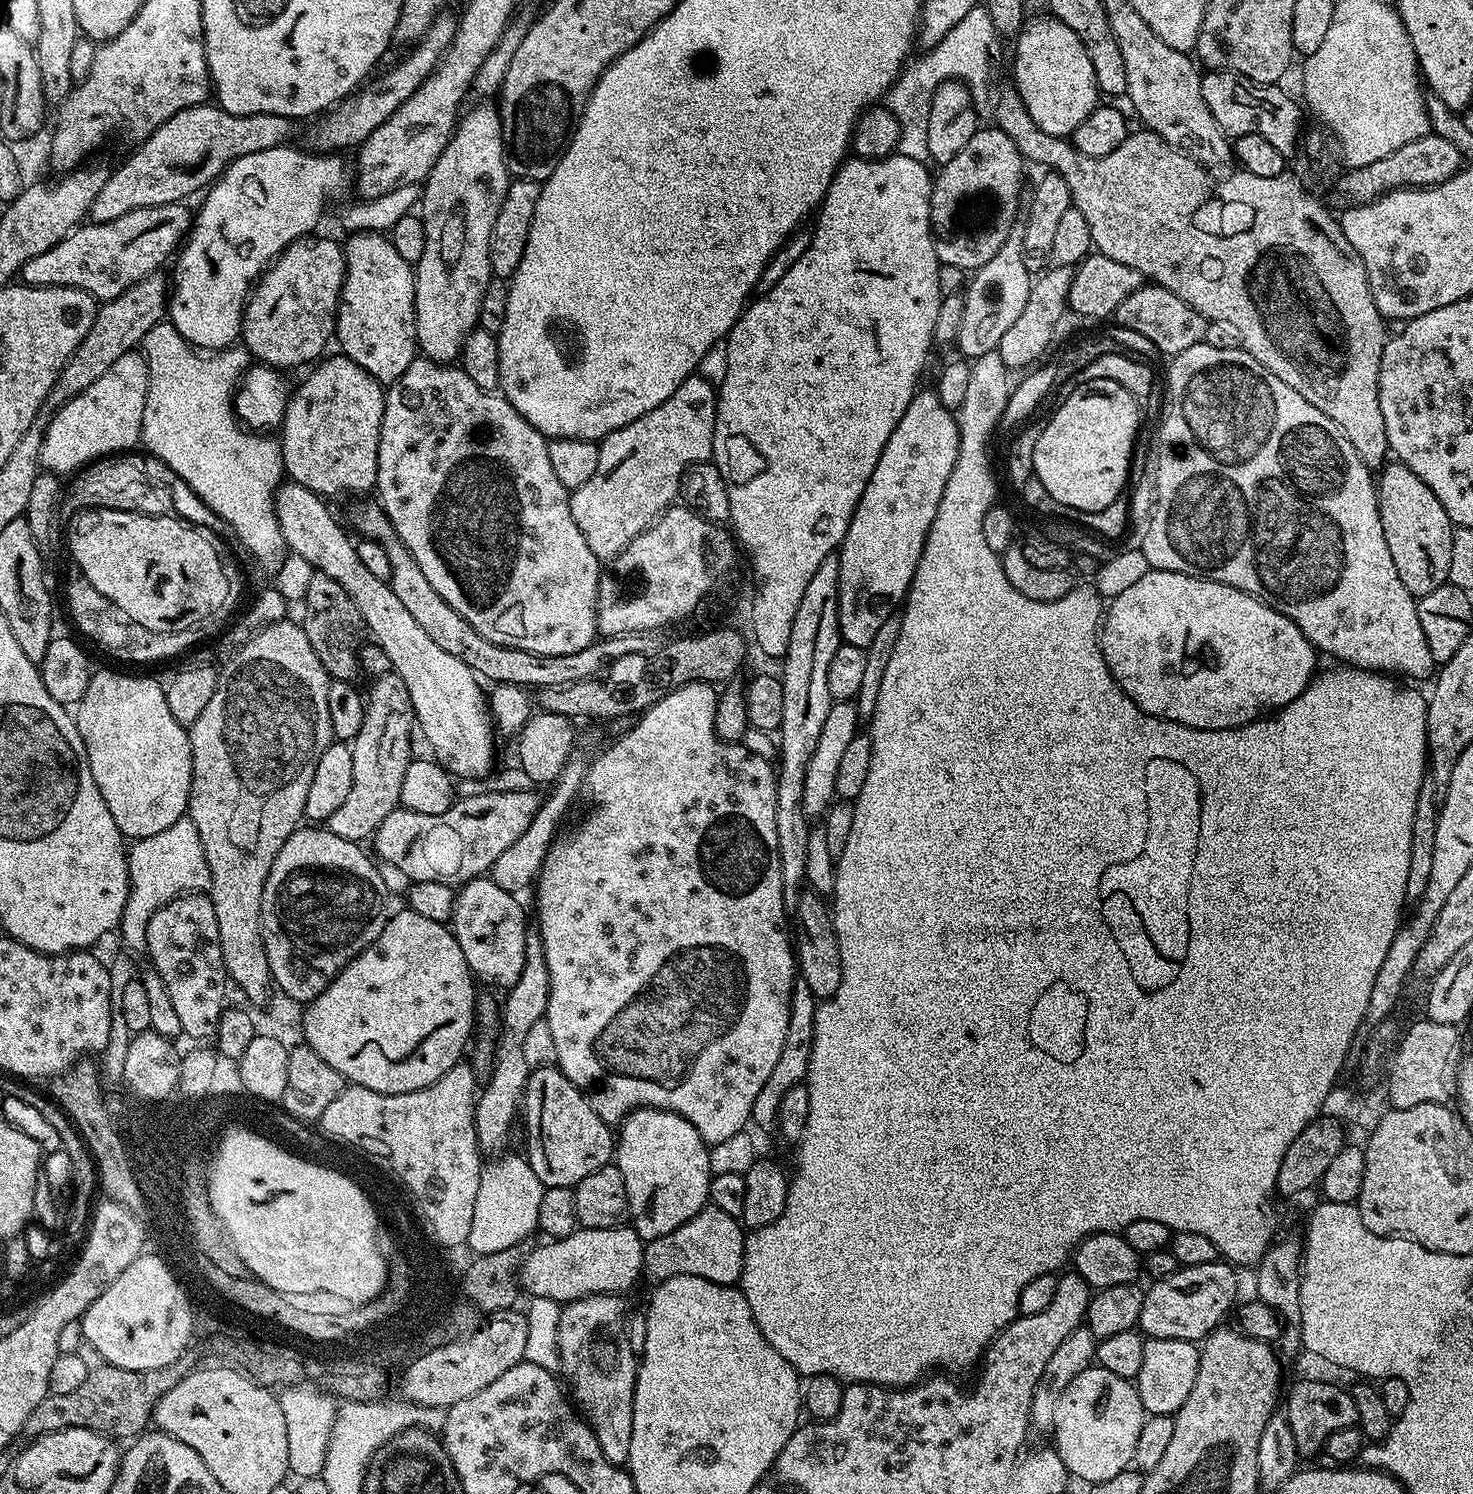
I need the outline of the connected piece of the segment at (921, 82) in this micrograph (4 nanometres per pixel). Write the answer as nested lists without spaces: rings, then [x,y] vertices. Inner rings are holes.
[[[978,6],[942,38],[932,48],[923,53],[921,60],[913,59],[908,67],[901,71],[900,77],[886,93],[886,107],[892,111],[894,118],[898,118],[900,127],[899,155],[915,160],[928,160],[926,150],[926,130],[930,122],[930,106],[932,96],[947,80],[959,80],[971,90],[977,101],[988,96],[988,83],[992,80],[992,43],[998,40],[998,33],[994,22],[990,22],[987,7]]]

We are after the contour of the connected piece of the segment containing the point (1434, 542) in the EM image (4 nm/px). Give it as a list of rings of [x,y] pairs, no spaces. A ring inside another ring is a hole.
[[[1388,462],[1378,472],[1376,501],[1382,518],[1382,534],[1386,534],[1386,546],[1390,546],[1390,558],[1394,558],[1402,586],[1419,598],[1447,584],[1454,525],[1446,510],[1442,510],[1442,502],[1434,498],[1434,490],[1414,470],[1399,462]]]

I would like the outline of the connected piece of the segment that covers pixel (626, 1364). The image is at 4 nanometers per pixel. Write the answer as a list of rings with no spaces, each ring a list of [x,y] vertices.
[[[610,1292],[572,1300],[561,1307],[558,1322],[559,1371],[564,1372],[566,1384],[568,1379],[567,1387],[570,1392],[572,1387],[571,1395],[598,1438],[602,1454],[606,1454],[611,1464],[621,1466],[627,1465],[630,1458],[638,1363],[637,1353],[632,1352],[626,1342],[624,1322],[630,1315],[630,1308],[624,1305],[624,1300],[623,1295]]]

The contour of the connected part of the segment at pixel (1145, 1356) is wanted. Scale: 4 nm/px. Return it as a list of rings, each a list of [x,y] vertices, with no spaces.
[[[1148,1338],[1142,1350],[1142,1367],[1134,1381],[1138,1398],[1148,1416],[1175,1417],[1177,1410],[1190,1398],[1194,1378],[1198,1378],[1200,1349],[1191,1340],[1182,1338]]]

